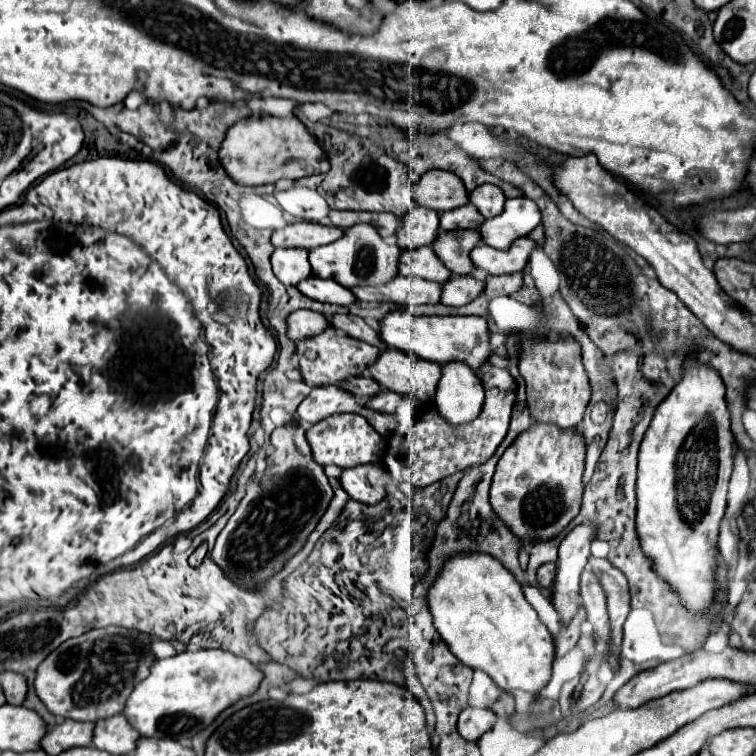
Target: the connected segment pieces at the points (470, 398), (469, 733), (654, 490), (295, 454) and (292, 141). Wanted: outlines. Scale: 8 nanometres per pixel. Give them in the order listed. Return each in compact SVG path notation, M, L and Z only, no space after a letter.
M450 363L448 367L442 367L442 379L434 403L440 417L450 425L464 425L476 419L482 411L482 381L474 371L468 371L468 365Z
M466 707L458 719L458 733L466 741L476 743L480 739L480 735L484 735L486 731L490 731L494 727L494 723L496 723L496 715L492 711Z
M688 359L682 381L656 409L656 415L644 435L644 443L640 445L638 459L636 529L640 531L644 553L652 555L656 573L674 587L674 591L682 597L684 607L696 615L704 613L706 607L712 605L718 529L726 511L726 491L732 475L734 455L738 451L730 431L730 415L726 409L724 393L724 383L714 369L698 363L696 359Z
M300 425L276 429L272 433L272 445L276 451L268 457L266 471L256 475L260 483L248 483L246 497L240 501L210 551L210 559L224 575L248 591L256 591L304 547L334 497L324 469L312 459L310 445Z
M296 115L288 117L246 117L228 129L220 149L220 163L240 185L268 185L278 179L302 179L330 171L328 155L306 131Z

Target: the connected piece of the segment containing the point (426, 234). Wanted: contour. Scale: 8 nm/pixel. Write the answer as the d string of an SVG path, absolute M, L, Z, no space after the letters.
M414 207L398 231L398 245L406 251L432 245L438 237L438 213L426 207Z

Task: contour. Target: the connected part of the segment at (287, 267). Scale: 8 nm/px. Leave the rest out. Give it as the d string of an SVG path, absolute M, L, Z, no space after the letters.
M276 249L272 253L272 269L280 283L294 287L312 275L306 249Z

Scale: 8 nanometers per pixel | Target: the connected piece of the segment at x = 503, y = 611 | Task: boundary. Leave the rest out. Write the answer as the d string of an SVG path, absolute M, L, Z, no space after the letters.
M458 555L450 559L444 567L444 573L438 575L436 583L428 591L428 605L434 617L434 627L438 629L450 651L470 669L480 669L490 675L502 691L512 693L520 689L536 697L548 685L556 649L554 637L540 623L536 611L526 601L514 575L508 575L508 571L504 571L504 567L496 563L496 559L490 559L490 555Z

